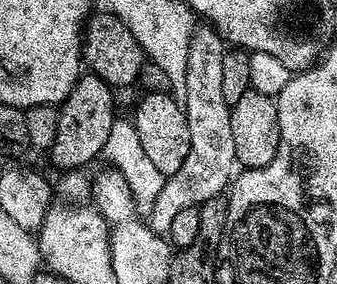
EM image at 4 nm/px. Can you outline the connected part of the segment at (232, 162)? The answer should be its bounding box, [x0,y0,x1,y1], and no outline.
[148,23,236,234]

